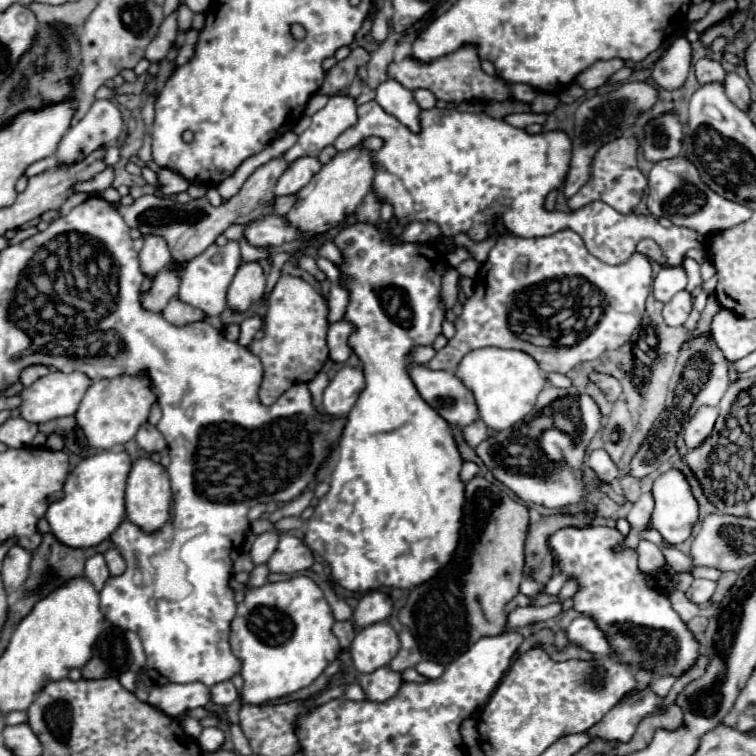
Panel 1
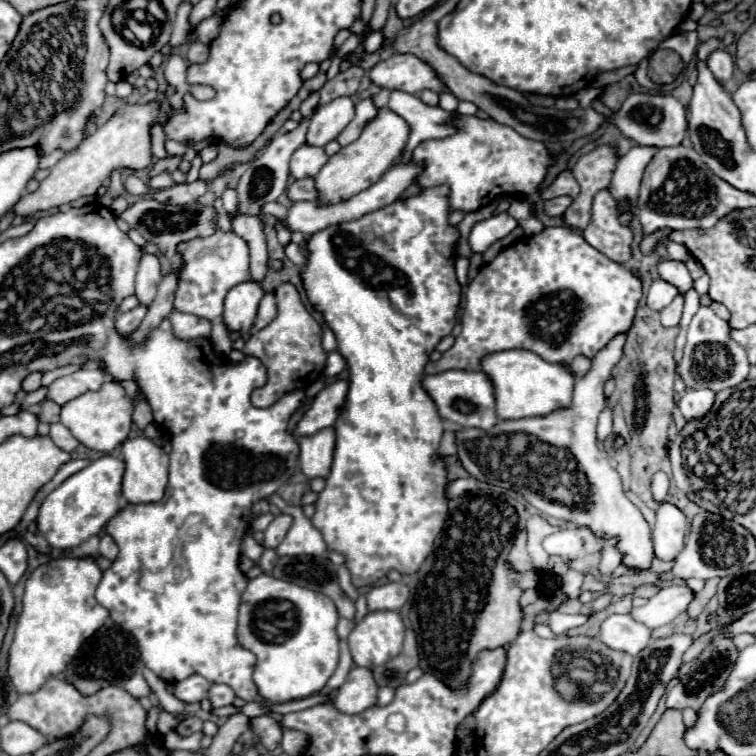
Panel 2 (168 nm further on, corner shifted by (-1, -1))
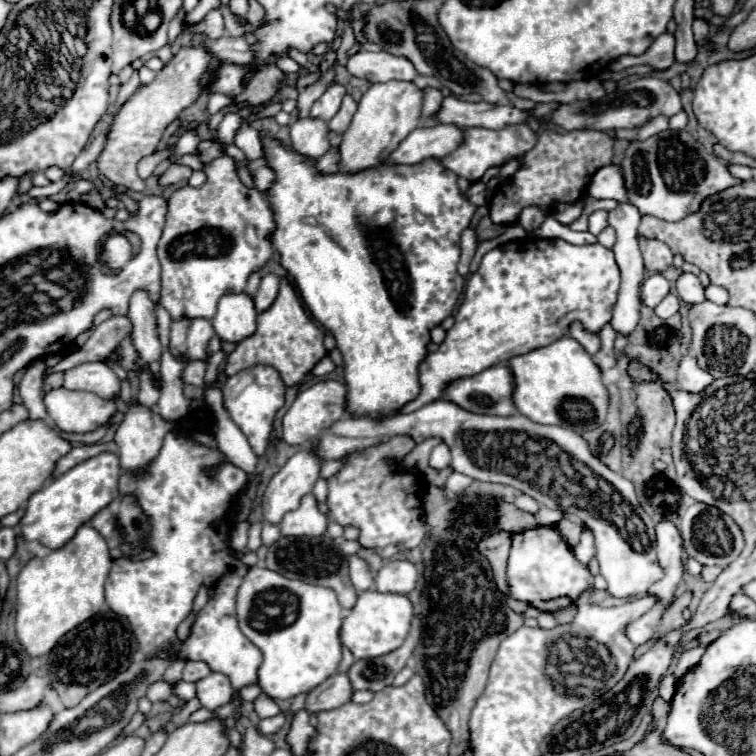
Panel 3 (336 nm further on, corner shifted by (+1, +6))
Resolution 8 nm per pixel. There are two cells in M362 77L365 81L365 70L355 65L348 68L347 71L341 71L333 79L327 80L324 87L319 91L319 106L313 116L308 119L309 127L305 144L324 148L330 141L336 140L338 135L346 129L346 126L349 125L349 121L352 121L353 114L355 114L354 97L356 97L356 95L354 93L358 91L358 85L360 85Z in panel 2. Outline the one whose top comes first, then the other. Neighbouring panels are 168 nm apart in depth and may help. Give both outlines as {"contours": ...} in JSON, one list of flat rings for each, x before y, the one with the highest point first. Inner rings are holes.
{"contours":[[[355,65,348,68,347,71,341,71,333,79,327,80,324,87,319,91,319,106,328,104,333,99,337,99,338,95,356,97,354,93,358,91,358,85,360,85,362,77,365,81,365,70]],[[338,95,328,104,318,106,313,116,308,119,309,127,305,144,324,148,330,141,346,129,355,114,355,99]]]}

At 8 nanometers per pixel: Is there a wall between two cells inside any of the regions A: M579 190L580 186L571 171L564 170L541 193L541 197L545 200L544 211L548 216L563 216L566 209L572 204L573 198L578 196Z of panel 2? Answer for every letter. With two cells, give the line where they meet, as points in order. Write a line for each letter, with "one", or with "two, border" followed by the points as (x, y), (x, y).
A: two, border (572, 198), (564, 194), (545, 200)

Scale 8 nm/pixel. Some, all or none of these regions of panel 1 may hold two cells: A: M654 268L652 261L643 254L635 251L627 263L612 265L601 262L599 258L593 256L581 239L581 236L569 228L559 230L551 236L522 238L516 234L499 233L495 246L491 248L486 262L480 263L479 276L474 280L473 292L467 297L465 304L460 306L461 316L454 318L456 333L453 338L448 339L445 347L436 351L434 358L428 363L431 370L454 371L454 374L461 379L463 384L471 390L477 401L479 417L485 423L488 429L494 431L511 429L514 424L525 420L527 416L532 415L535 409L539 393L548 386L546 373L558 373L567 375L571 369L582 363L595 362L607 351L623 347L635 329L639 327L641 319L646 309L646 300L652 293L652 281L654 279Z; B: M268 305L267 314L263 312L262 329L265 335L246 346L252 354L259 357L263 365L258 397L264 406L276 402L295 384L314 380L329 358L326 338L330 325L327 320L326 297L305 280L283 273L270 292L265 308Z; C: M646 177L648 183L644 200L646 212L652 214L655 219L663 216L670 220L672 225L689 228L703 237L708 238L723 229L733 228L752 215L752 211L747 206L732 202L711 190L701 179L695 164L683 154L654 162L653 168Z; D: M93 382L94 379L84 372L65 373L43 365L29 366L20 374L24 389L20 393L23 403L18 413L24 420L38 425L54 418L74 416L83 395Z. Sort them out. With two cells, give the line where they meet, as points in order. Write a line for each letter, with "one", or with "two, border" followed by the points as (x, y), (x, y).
A: two, border (454, 370), (473, 349), (495, 345), (524, 351), (545, 373)
B: one
C: one
D: two, border (52, 369), (38, 377), (24, 388)

